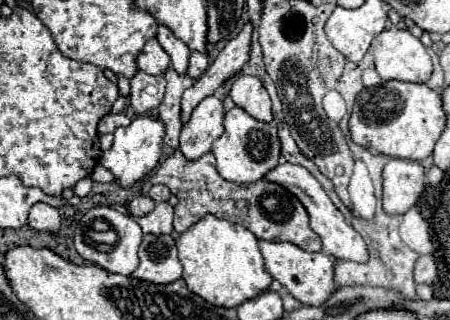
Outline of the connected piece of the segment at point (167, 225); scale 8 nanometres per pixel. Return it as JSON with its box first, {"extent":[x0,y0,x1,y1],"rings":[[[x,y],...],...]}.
{"extent":[137,202,173,234],"rings":[[[159,202],[155,210],[147,216],[137,218],[143,234],[171,234],[173,232],[173,206],[169,202]]]}

